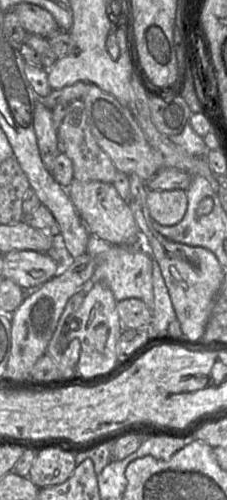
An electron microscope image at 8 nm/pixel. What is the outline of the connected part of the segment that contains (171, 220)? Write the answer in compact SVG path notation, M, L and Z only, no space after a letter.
M148 190L147 205L152 220L163 226L178 224L188 209L186 190Z

